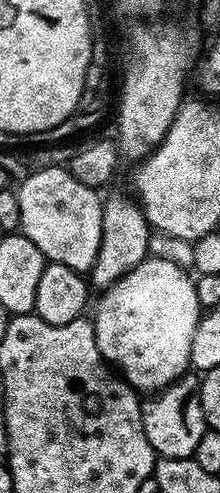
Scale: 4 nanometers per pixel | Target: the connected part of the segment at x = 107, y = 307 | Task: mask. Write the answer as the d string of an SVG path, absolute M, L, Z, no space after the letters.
M148 256L141 264L137 264L137 268L121 276L100 294L103 295L95 306L95 314L93 313L97 348L103 359L114 367L135 391L158 392L188 373L191 366L193 332L197 332L201 307L197 300L195 278L184 267L164 258Z

